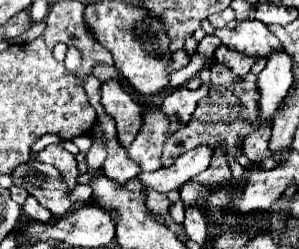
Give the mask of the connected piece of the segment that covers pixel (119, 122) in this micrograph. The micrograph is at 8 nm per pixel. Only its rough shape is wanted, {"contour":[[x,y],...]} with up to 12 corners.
{"contour":[[114,80],[102,84],[102,106],[128,148],[144,110]]}

